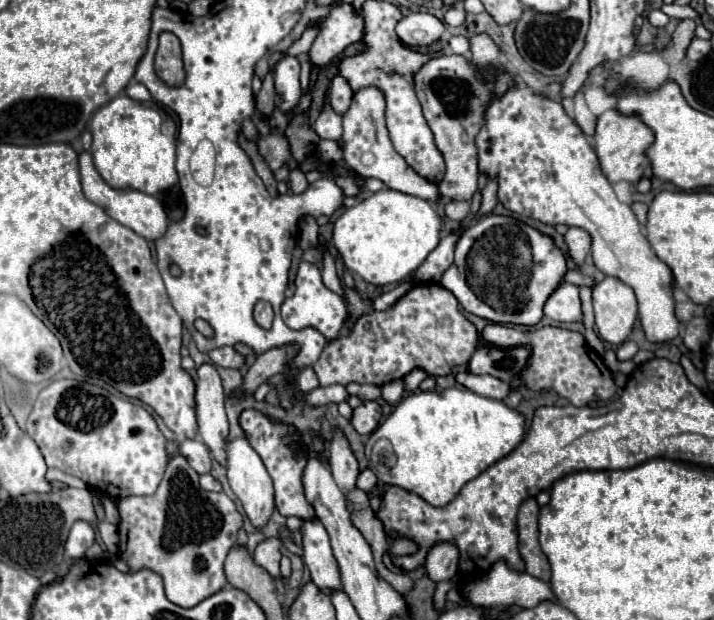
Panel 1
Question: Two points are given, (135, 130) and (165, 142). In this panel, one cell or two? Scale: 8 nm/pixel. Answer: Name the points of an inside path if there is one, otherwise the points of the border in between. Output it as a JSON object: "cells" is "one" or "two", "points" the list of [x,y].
{"cells":"one","points":[[147,143]]}

